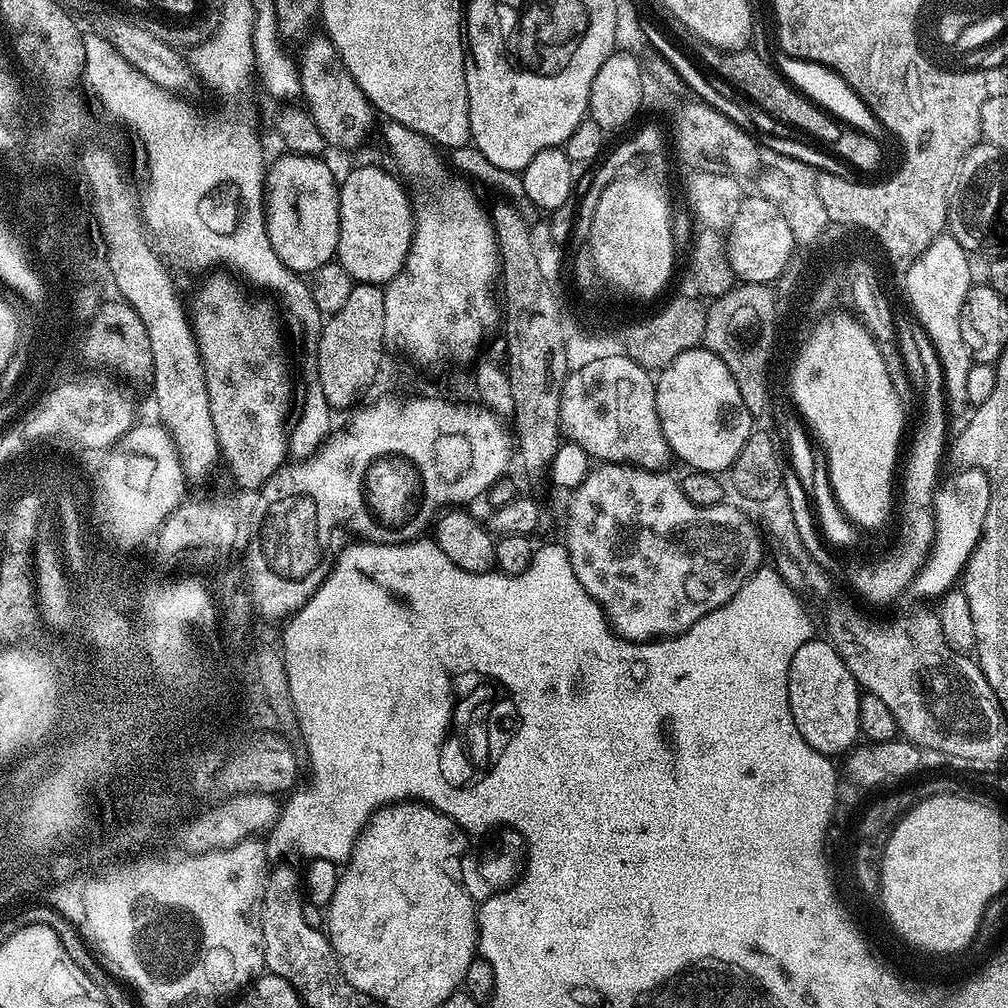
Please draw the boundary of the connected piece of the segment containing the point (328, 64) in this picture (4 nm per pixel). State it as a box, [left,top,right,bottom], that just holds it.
[298,35,374,148]

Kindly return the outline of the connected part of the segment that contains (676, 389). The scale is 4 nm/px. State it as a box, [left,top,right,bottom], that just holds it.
[655,346,754,474]

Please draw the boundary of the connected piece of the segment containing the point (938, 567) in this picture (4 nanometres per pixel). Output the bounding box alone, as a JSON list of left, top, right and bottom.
[908,468,990,599]

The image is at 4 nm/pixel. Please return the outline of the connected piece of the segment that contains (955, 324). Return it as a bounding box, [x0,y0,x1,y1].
[904,234,974,417]

